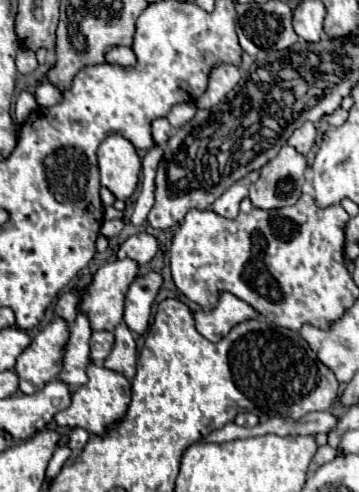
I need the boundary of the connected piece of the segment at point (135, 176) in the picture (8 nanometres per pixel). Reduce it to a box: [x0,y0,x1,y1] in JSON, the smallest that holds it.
[97,133,141,201]

